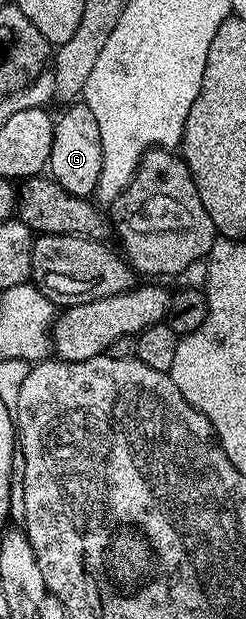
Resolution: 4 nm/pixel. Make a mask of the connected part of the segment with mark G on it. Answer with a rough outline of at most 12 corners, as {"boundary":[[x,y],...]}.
{"boundary":[[92,108],[57,115],[49,177],[77,198],[98,189],[102,149]]}

